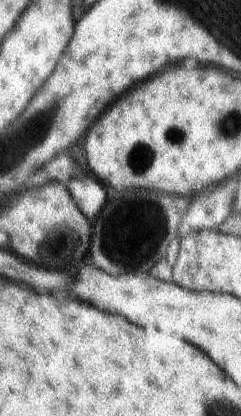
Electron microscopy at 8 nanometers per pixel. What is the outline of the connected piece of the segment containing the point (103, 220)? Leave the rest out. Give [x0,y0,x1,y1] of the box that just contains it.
[91,185,190,276]

